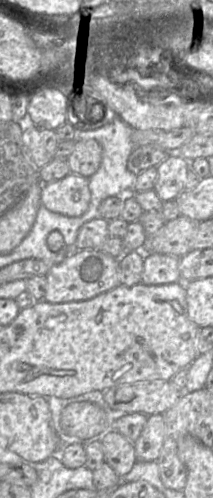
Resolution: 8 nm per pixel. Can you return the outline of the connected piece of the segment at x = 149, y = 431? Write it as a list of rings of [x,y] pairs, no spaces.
[[[162,414],[147,415],[147,422],[140,436],[133,442],[137,461],[156,461],[165,436]]]

